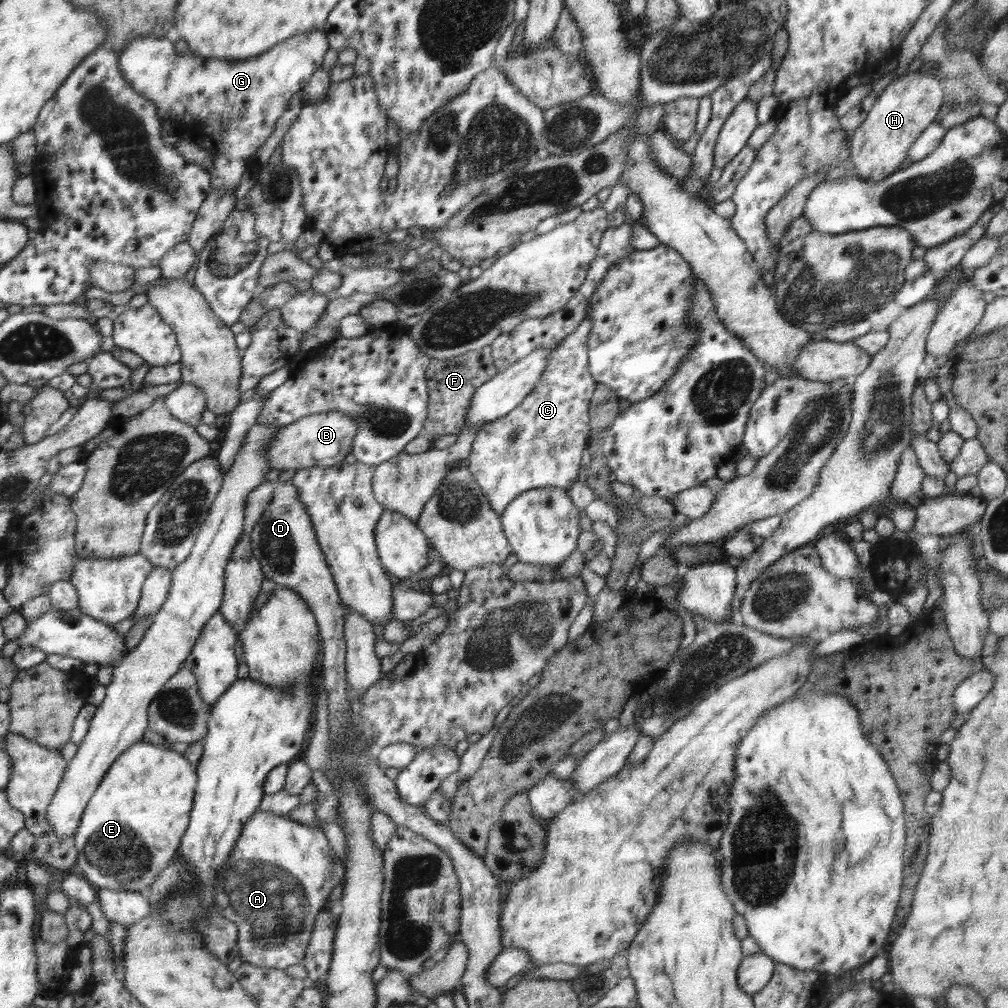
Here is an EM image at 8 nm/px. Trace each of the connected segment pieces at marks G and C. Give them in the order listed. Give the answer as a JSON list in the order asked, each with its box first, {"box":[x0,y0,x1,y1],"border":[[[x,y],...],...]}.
[{"box":[118,29,330,194],"border":[[[322,29],[291,36],[283,40],[262,55],[251,58],[204,58],[191,52],[180,55],[174,50],[174,43],[167,38],[148,38],[140,36],[140,40],[134,40],[136,44],[126,46],[122,52],[118,52],[121,72],[124,78],[131,84],[132,89],[147,97],[152,104],[156,104],[159,110],[160,120],[178,119],[185,125],[188,121],[201,119],[205,122],[208,140],[201,139],[201,147],[213,158],[213,167],[208,170],[211,173],[211,188],[226,187],[236,194],[239,184],[242,182],[244,170],[248,168],[248,160],[252,154],[268,140],[268,136],[274,130],[276,120],[282,116],[284,110],[288,110],[288,102],[294,92],[298,92],[302,82],[306,82],[322,68],[323,59],[330,50],[330,41],[327,33]]]},{"box":[468,316,597,515],"border":[[[587,316],[574,332],[565,336],[552,349],[547,361],[549,363],[532,392],[514,410],[486,423],[476,433],[468,456],[469,471],[489,500],[492,510],[499,515],[519,494],[531,488],[560,487],[567,490],[578,480],[582,452],[590,444],[589,400],[597,385],[589,371],[586,346],[591,324],[591,316]]]}]

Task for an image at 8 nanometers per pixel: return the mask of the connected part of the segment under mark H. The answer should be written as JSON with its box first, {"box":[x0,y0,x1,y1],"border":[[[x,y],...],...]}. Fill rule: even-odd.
{"box":[850,73,944,180],"border":[[[908,73],[892,81],[877,95],[866,119],[851,133],[850,160],[854,164],[855,176],[862,180],[884,180],[900,168],[908,151],[927,126],[935,123],[942,108],[944,91],[940,78],[928,73]]]}

